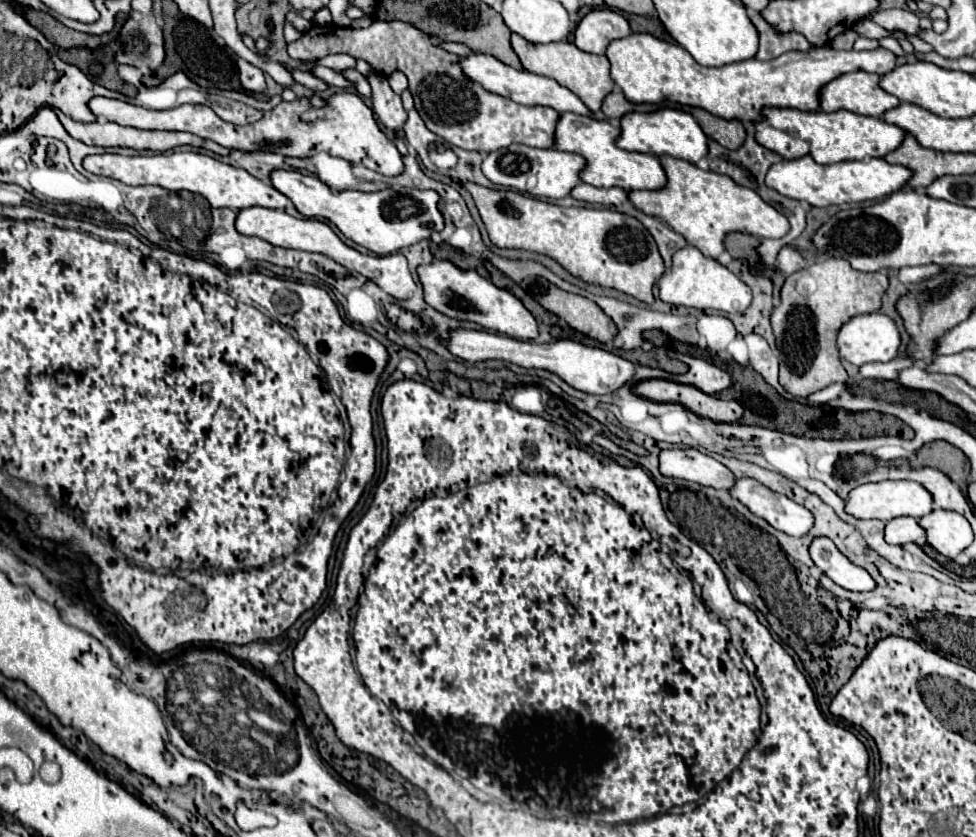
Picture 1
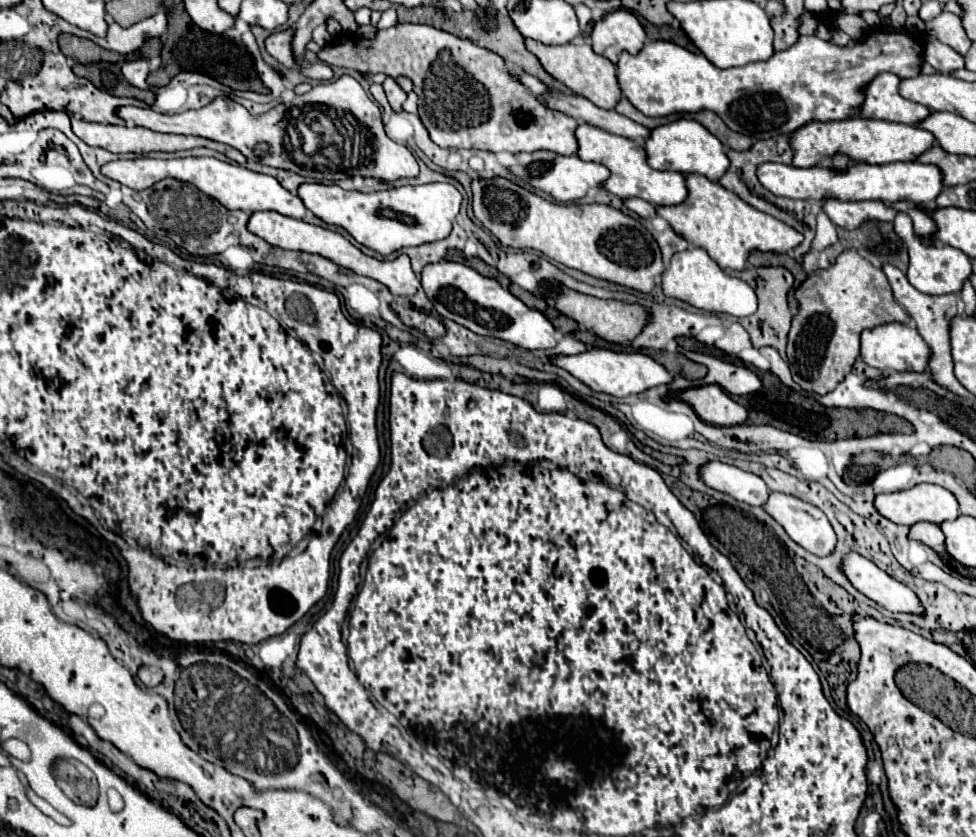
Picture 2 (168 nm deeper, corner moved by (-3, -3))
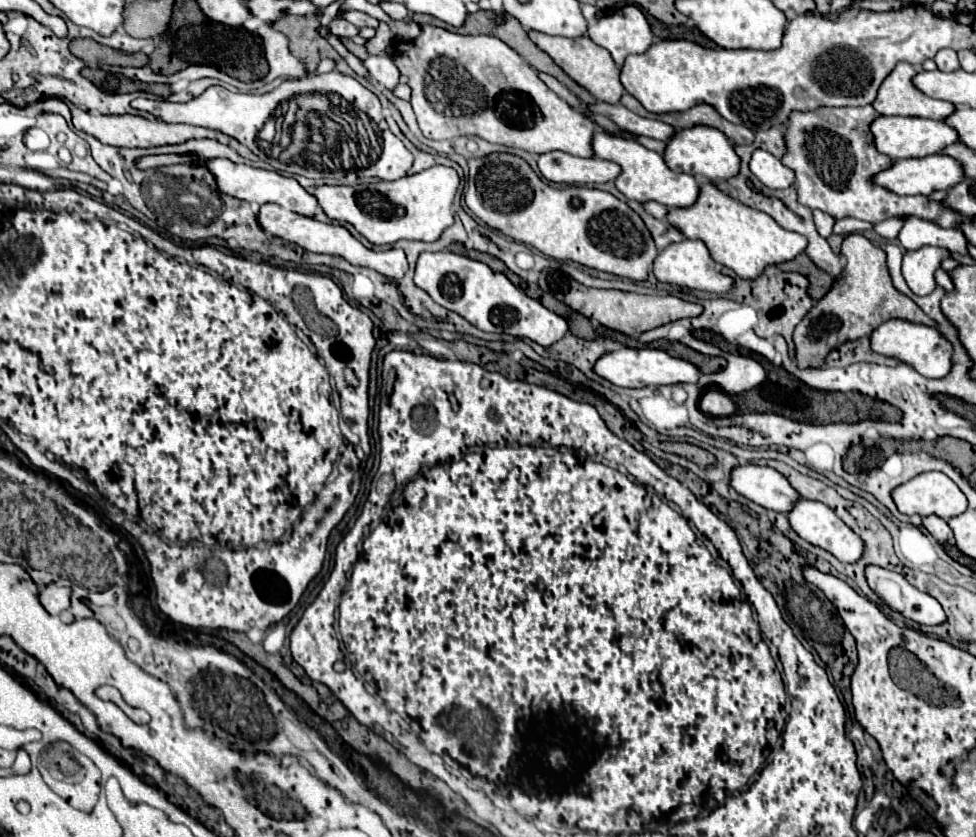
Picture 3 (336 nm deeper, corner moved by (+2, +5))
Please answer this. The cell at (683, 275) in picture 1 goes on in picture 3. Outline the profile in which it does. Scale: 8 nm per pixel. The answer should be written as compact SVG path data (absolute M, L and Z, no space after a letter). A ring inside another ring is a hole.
M681 240L681 242L669 244L665 250L657 254L655 264L653 264L653 274L659 282L677 284L683 288L703 290L703 292L713 292L713 294L725 294L733 286L733 280L729 276L723 276L721 272L713 268L713 258L701 240Z

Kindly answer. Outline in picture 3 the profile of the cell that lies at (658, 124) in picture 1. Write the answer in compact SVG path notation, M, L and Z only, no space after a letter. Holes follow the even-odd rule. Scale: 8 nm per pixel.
M695 126L695 128L675 132L675 136L667 142L667 150L663 158L673 172L685 172L685 174L703 176L709 180L713 178L729 180L739 174L739 164L741 164L741 158L735 154L727 136L709 126Z

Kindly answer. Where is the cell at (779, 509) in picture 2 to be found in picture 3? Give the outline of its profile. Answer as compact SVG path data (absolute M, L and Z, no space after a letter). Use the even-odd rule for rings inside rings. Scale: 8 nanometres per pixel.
M799 500L799 504L787 514L793 530L813 546L819 546L827 552L831 552L837 560L841 562L857 562L863 556L863 540L823 502L813 502L813 500Z

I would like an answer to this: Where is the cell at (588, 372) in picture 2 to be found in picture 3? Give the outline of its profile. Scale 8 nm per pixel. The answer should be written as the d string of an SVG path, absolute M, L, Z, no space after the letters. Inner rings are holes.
M621 348L621 350L613 350L609 354L605 354L603 358L597 360L595 364L595 372L603 378L607 378L611 384L615 386L623 386L623 388L645 388L645 386L673 386L673 384L697 384L701 370L681 358L673 358L663 350L655 350L655 348Z

